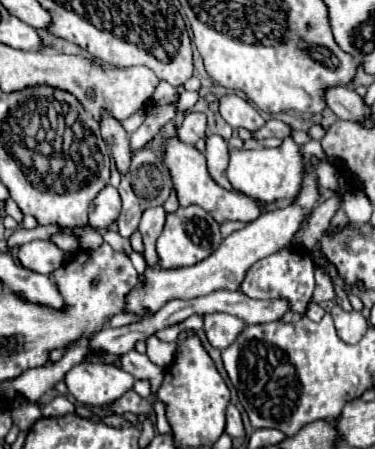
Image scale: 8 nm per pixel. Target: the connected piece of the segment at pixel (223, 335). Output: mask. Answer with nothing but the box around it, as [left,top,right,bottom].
[204,314,244,350]

